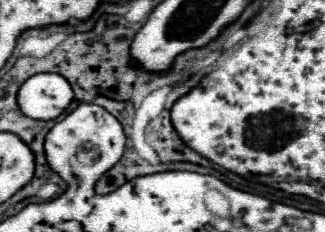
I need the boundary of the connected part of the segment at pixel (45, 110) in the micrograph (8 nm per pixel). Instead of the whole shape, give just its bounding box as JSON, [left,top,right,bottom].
[18,74,72,120]

